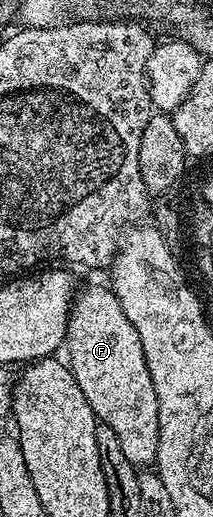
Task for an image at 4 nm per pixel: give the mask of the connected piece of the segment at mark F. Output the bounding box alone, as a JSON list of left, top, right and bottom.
[65,287,159,470]

